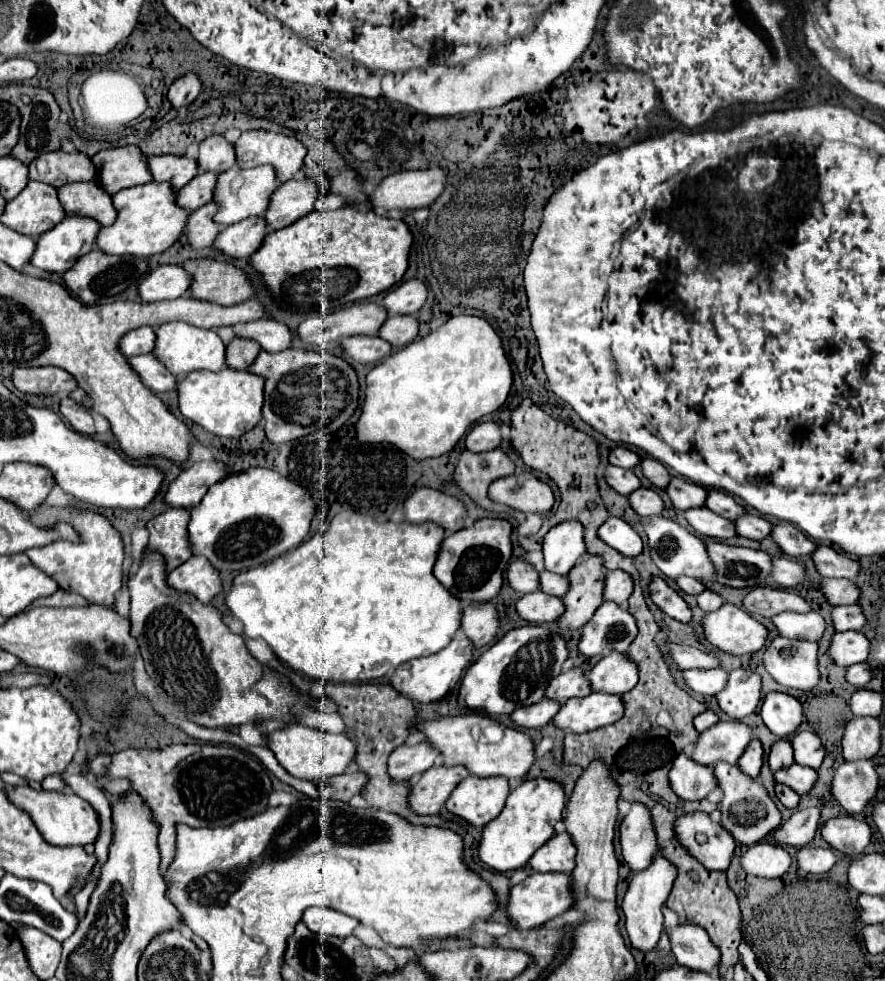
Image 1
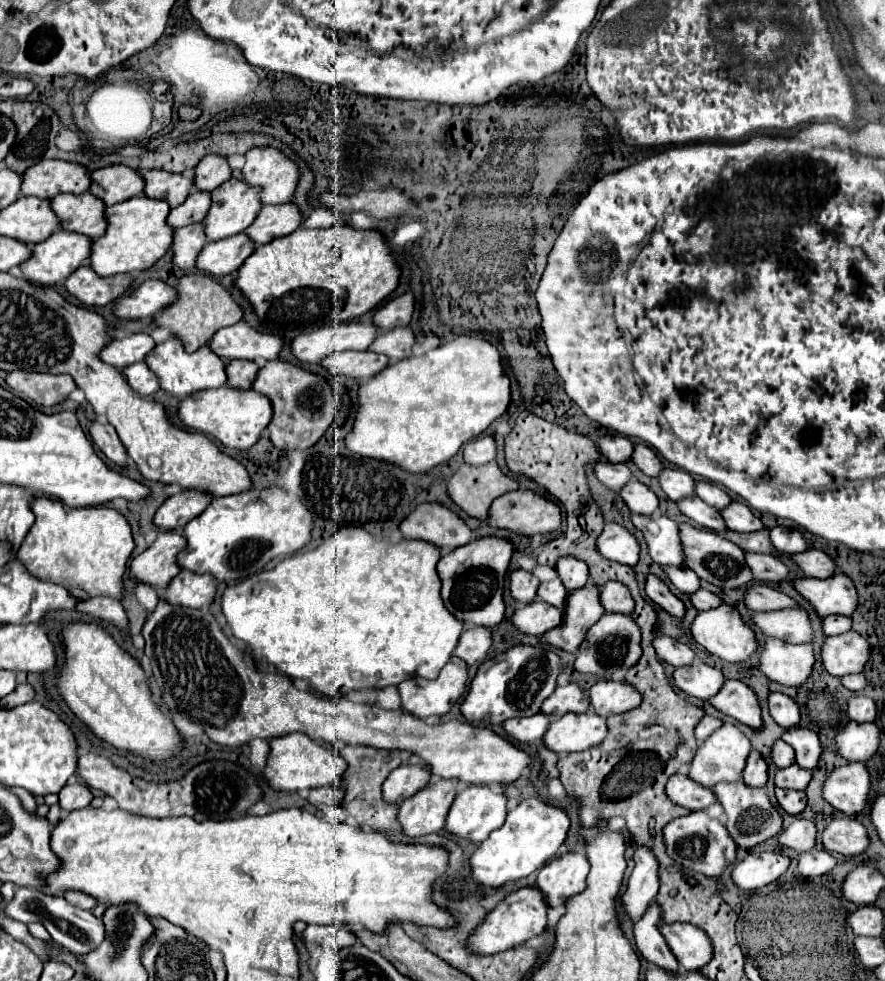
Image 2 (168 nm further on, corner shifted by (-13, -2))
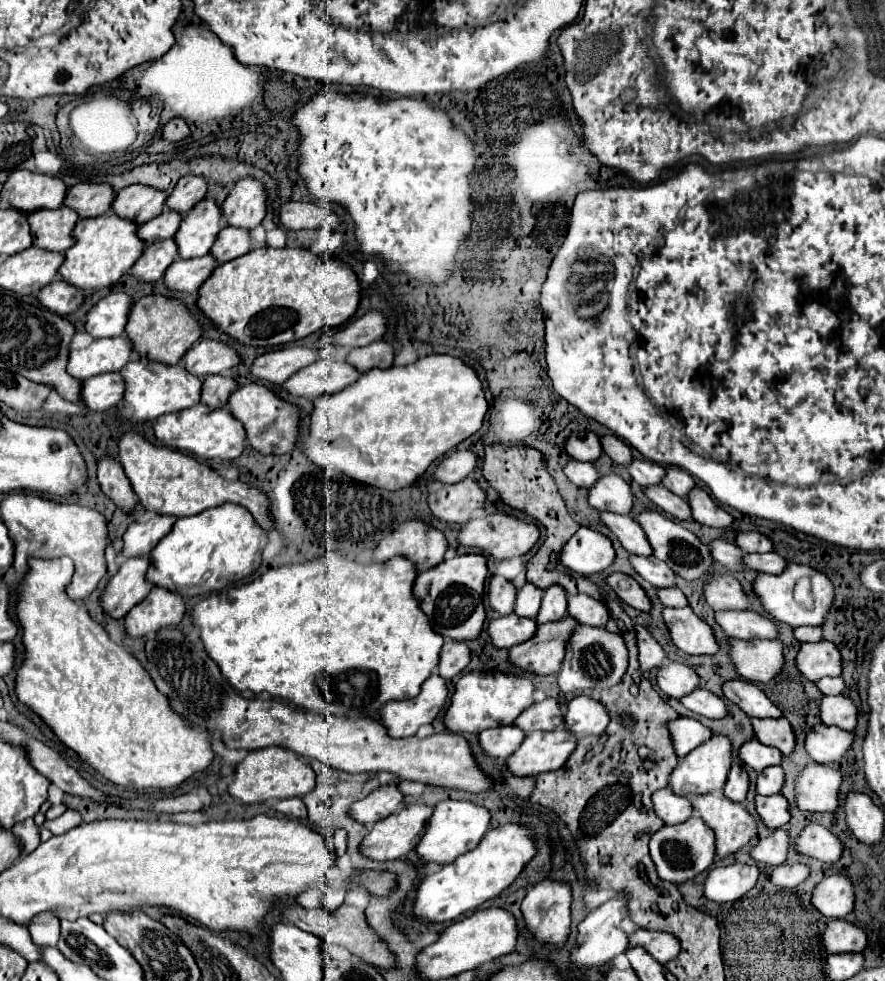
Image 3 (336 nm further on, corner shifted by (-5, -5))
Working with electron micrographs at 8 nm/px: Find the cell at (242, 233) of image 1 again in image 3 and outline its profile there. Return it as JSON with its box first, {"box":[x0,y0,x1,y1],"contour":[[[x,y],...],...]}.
{"box":[164,255,218,291],"contour":[[[204,255],[198,259],[178,259],[166,269],[164,283],[176,291],[198,291],[202,283],[212,275],[218,261],[214,255]]]}

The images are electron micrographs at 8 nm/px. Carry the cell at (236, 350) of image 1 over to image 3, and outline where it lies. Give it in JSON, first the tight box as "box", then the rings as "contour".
{"box":[202,375,238,407],"contour":[[[210,375],[204,379],[202,389],[202,403],[210,407],[226,407],[230,393],[238,387],[238,383],[232,377],[226,375]]]}

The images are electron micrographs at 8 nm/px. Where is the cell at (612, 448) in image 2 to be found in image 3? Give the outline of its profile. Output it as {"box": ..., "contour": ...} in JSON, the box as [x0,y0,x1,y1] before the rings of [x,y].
{"box":[566,433,604,461],"contour":[[[574,433],[566,441],[566,451],[578,461],[596,461],[604,451],[596,433]]]}

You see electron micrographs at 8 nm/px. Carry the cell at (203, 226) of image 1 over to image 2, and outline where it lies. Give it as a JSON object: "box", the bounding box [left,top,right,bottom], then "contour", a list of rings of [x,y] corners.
{"box":[172,224,206,268],"contour":[[[190,224],[186,228],[178,228],[172,240],[172,264],[178,268],[194,268],[194,260],[202,246],[206,244],[206,236],[202,232],[202,224]]]}

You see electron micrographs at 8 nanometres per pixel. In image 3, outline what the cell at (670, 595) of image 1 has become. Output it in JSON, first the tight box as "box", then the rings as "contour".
{"box":[606,573,652,611],"contour":[[[610,573],[610,575],[606,577],[606,583],[608,583],[608,587],[612,587],[612,589],[616,591],[616,595],[618,595],[624,603],[632,605],[634,609],[638,609],[638,611],[650,611],[650,609],[652,609],[650,597],[646,595],[646,591],[644,591],[630,575]]]}

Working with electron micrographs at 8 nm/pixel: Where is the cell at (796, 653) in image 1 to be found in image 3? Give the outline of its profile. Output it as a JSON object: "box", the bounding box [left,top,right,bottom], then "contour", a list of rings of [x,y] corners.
{"box":[730,639,784,683],"contour":[[[730,639],[730,645],[736,671],[750,683],[768,683],[784,669],[784,645],[778,639]]]}

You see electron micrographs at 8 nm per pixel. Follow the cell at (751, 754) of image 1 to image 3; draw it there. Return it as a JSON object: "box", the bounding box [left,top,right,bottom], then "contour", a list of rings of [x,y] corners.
{"box":[724,765,750,801],"contour":[[[732,765],[730,773],[728,773],[726,787],[724,787],[724,795],[728,799],[734,799],[734,801],[744,801],[748,787],[750,787],[750,779],[748,779],[748,773],[744,771],[744,767]]]}

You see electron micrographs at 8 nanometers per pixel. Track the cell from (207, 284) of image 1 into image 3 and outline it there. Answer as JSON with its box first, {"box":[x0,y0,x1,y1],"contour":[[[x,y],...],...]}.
{"box":[126,295,204,365],"contour":[[[148,295],[142,297],[138,303],[134,303],[126,325],[126,333],[134,345],[134,351],[138,351],[138,355],[174,365],[202,337],[204,329],[180,299],[176,297],[168,299],[166,295]]]}

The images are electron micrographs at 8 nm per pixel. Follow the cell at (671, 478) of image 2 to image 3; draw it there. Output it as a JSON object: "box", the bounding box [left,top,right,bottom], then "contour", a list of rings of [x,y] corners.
{"box":[628,461,666,487],"contour":[[[632,461],[628,465],[628,471],[630,471],[632,479],[636,483],[640,483],[642,487],[660,485],[662,479],[666,477],[666,469],[658,463],[650,463],[650,461]]]}

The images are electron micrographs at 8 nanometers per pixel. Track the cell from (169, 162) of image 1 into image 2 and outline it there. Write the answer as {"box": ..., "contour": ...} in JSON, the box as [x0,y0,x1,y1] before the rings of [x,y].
{"box":[142,170,194,208],"contour":[[[146,170],[142,172],[142,178],[144,178],[144,196],[166,200],[170,208],[180,206],[194,186],[194,180],[190,176],[170,174],[164,170]]]}

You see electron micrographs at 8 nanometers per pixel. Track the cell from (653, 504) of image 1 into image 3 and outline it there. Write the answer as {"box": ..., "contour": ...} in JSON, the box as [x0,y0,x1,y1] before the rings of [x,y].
{"box":[590,475,634,515],"contour":[[[606,475],[590,489],[590,505],[598,511],[612,511],[628,515],[634,507],[634,495],[630,485],[618,475]]]}

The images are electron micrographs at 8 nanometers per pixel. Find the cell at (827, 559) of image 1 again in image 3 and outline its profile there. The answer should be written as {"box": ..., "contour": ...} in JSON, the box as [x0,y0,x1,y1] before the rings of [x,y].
{"box":[744,553,788,573],"contour":[[[748,553],[744,559],[748,569],[762,571],[762,573],[782,573],[788,567],[788,561],[778,553]]]}

